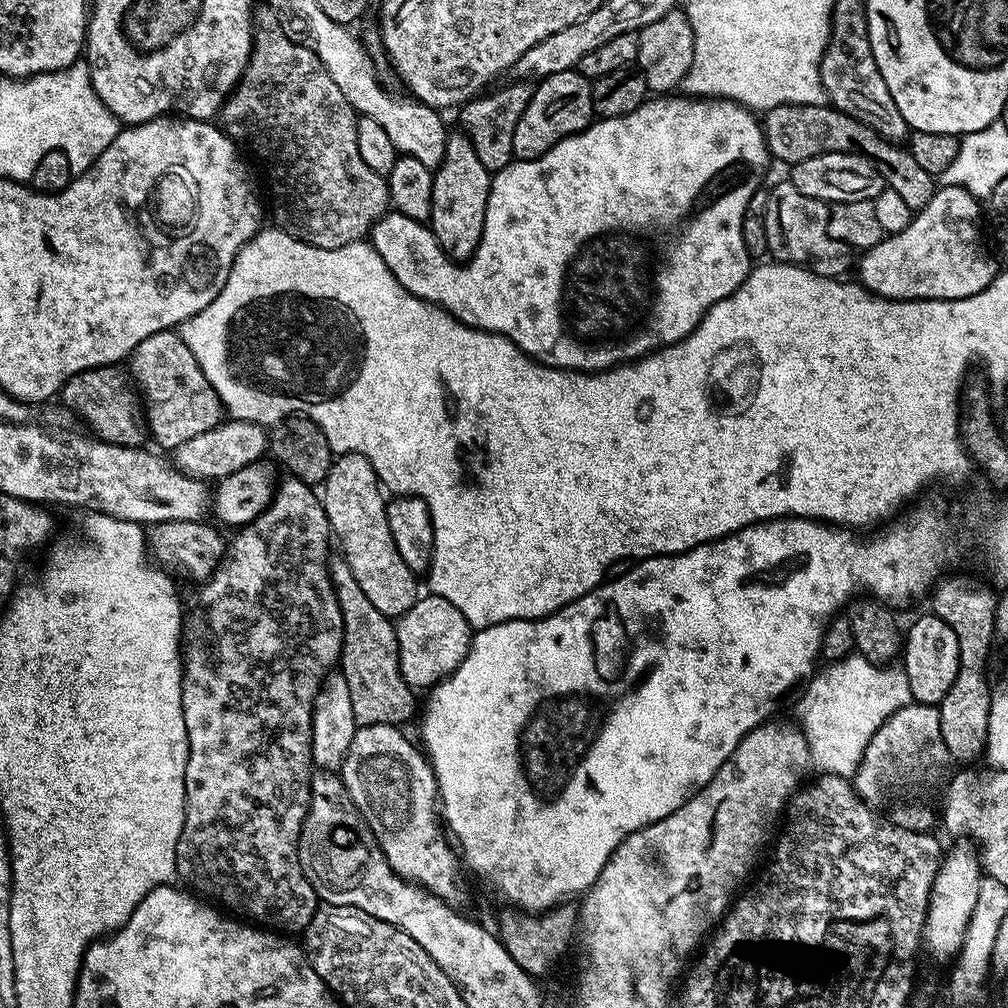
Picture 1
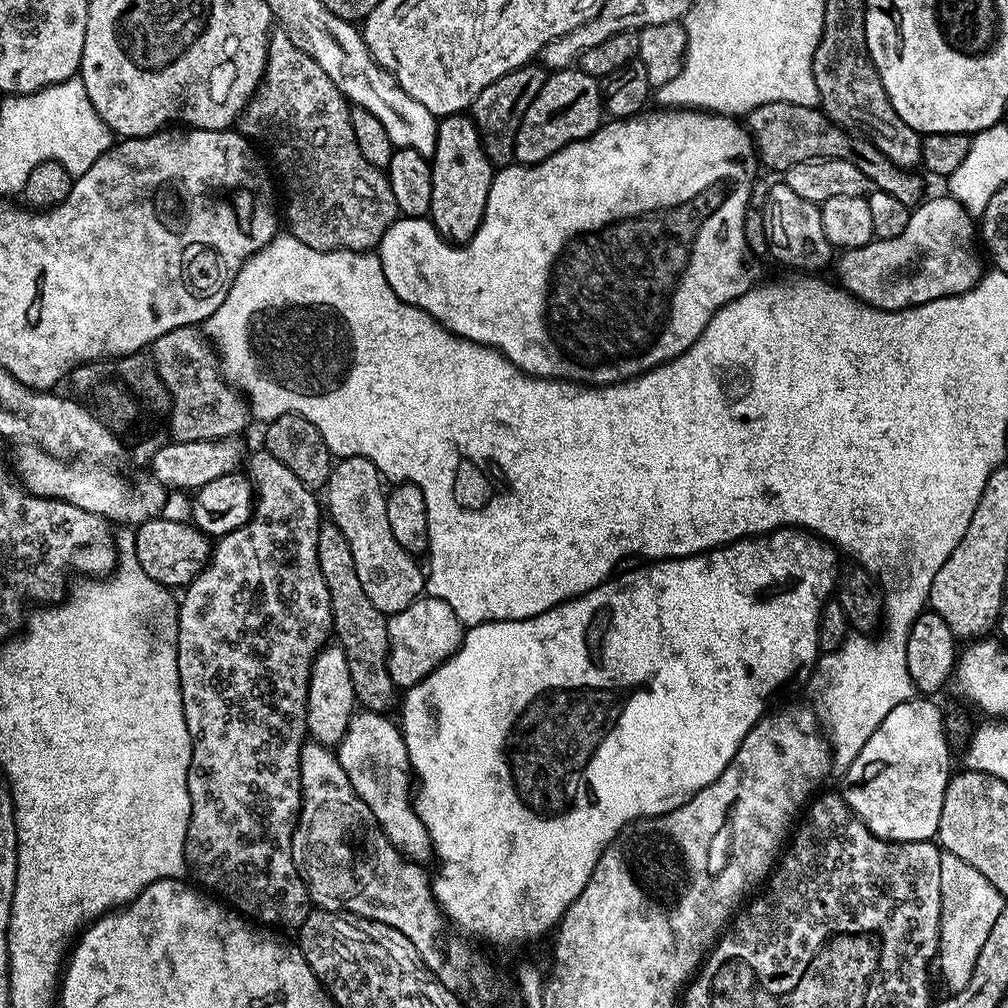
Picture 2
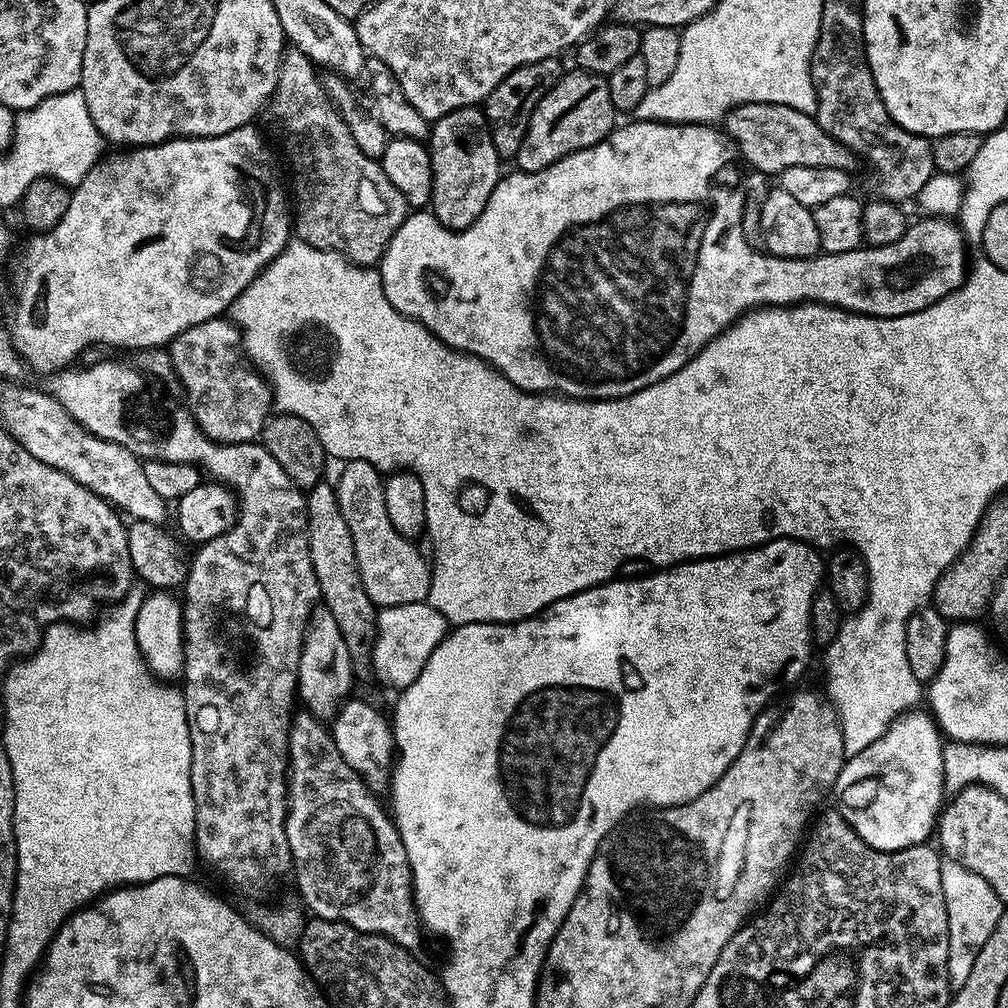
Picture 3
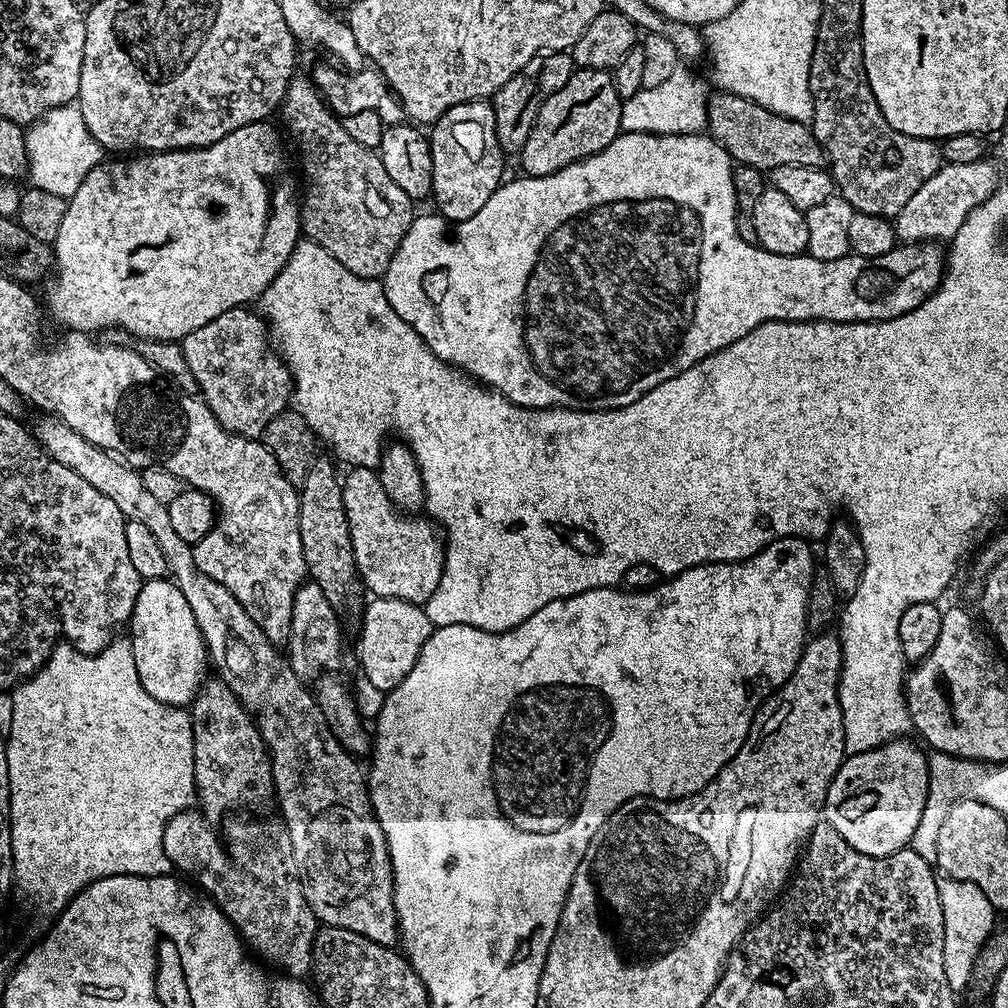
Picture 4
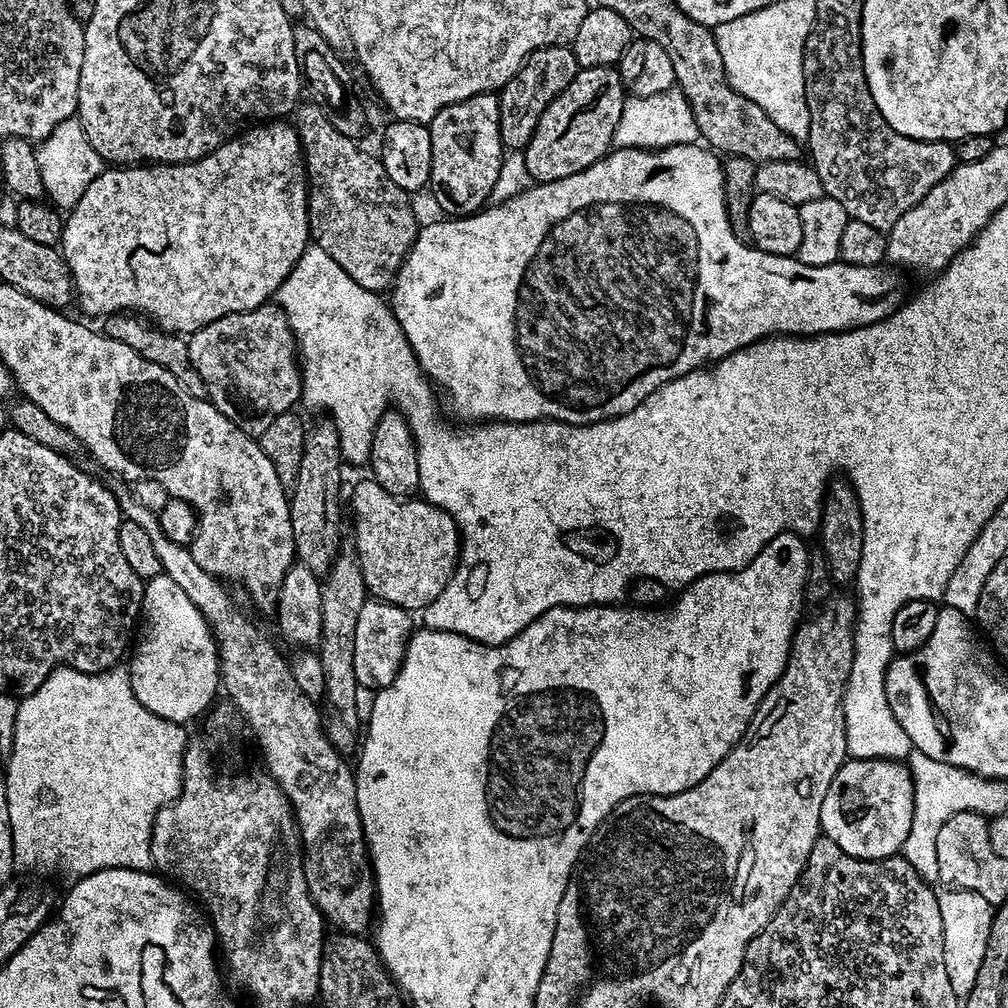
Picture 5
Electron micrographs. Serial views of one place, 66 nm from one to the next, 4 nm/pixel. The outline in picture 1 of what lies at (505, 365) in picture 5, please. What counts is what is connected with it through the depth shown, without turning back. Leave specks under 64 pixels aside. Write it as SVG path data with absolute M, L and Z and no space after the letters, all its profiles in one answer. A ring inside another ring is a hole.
M660 94L655 98L645 100L642 106L638 106L638 110L634 110L630 114L622 114L618 118L597 119L578 134L559 140L553 148L546 150L546 154L542 154L536 160L513 159L508 167L503 168L501 172L495 173L492 177L492 192L488 195L488 209L486 210L480 245L476 255L471 256L469 260L457 262L448 257L441 250L440 243L436 241L436 236L427 223L406 218L401 212L395 210L389 211L377 224L373 224L370 233L370 243L374 250L378 250L382 262L386 262L386 266L390 266L394 278L398 278L398 282L405 290L410 294L414 294L420 300L428 300L431 304L437 304L440 308L445 308L454 319L460 320L472 328L480 328L483 332L497 332L503 336L508 336L526 355L531 356L538 363L545 364L551 368L567 368L570 372L605 372L608 368L616 368L619 364L640 360L644 356L649 356L650 353L658 351L660 348L667 348L670 344L677 344L679 340L685 340L696 329L698 322L708 312L710 306L722 302L722 298L734 294L734 290L738 290L738 286L742 286L742 282L748 277L749 272L754 267L753 257L748 255L744 239L742 238L742 218L746 210L746 202L750 202L752 195L765 183L764 175L768 172L768 164L770 165L770 157L768 147L766 146L766 138L764 137L764 126L753 109L745 108L744 105L738 104L734 100L701 98L687 94ZM954 182L945 183L943 186L937 187L936 192L930 198L930 202L925 208L919 209L913 215L910 226L906 226L906 230L902 230L893 236L885 235L884 239L878 241L873 248L867 249L863 253L864 256L859 257L858 272L860 268L860 276L858 283L868 292L872 292L876 296L880 296L883 300L957 300L958 298L966 298L978 294L982 290L986 290L986 286L990 286L990 282L998 275L998 260L995 255L988 253L988 248L984 245L984 240L980 237L980 232L976 227L982 224L982 204L977 197L972 196L964 188L959 188Z

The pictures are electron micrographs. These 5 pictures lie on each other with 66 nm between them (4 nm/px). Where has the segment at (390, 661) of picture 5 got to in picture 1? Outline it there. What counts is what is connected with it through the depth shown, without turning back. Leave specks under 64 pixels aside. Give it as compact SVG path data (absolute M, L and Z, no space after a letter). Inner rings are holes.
M424 594L417 599L410 610L406 610L395 621L396 637L398 638L398 658L402 678L406 678L408 685L414 690L431 689L432 685L439 684L444 677L449 676L453 670L466 658L468 647L472 644L474 629L466 622L462 610L446 602L446 598L438 598L431 594Z

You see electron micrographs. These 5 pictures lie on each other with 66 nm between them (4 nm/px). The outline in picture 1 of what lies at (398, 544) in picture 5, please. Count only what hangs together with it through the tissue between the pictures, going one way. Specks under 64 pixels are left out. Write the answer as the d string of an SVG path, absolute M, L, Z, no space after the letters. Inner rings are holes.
M346 452L337 455L322 485L322 503L331 535L335 543L336 540L340 543L339 551L344 560L350 562L350 570L354 570L354 578L358 578L358 586L362 586L366 598L389 618L398 618L410 610L418 599L418 576L406 562L402 562L402 554L398 554L398 546L394 546L394 538L390 538L386 496L374 466L370 466L362 454Z

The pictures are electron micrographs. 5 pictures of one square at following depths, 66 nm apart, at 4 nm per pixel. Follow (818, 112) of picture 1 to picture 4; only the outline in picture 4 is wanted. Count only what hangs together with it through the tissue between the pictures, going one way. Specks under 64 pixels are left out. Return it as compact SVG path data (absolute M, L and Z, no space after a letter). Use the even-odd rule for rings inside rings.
M720 90L717 93L717 96L713 95L708 101L706 128L712 139L718 141L732 155L733 161L737 165L771 170L778 166L814 166L818 168L825 163L824 150L814 138L809 125L786 118L782 114L774 114L770 110L766 110L766 106L741 96L735 96L733 92Z

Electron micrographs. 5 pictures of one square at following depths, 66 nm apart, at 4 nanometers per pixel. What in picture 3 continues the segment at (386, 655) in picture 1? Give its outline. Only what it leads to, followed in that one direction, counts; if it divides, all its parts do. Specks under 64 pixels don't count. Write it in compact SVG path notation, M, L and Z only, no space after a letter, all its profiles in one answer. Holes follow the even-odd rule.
M321 482L307 489L308 541L310 562L314 562L314 578L318 578L320 600L323 607L334 614L342 638L346 638L346 650L350 650L352 666L357 677L368 676L372 658L372 644L376 640L376 613L370 594L362 586L358 570L358 558L354 554L354 538L350 538L350 526L342 518L342 506L338 506L335 487Z

